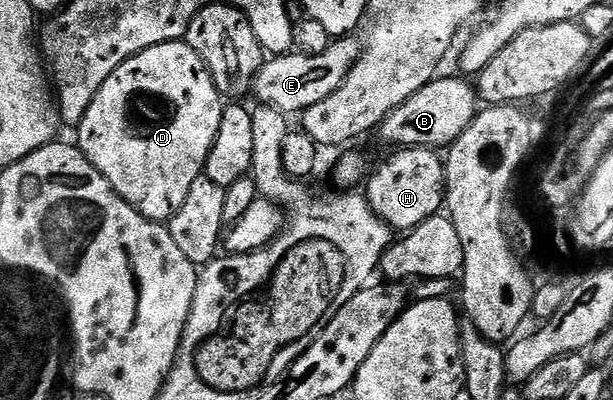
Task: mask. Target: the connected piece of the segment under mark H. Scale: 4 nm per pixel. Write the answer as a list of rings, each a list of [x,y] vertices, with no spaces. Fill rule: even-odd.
[[[408,146],[395,149],[393,153],[375,174],[373,171],[369,175],[364,193],[372,212],[387,222],[391,231],[409,232],[443,209],[446,163],[437,149],[428,146]]]

